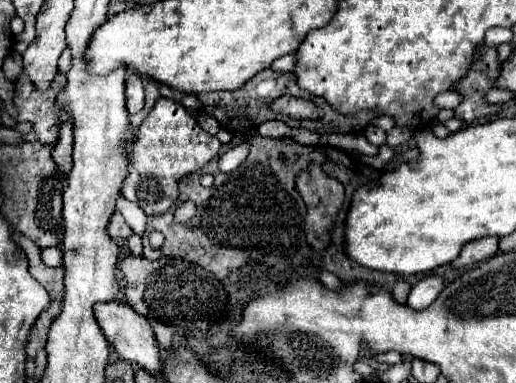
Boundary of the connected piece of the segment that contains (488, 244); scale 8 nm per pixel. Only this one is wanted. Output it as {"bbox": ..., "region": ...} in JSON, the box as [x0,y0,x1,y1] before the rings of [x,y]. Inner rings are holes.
{"bbox":[451,236,498,268],"region":[[[486,236],[468,242],[459,256],[451,263],[455,268],[464,268],[492,258],[498,252],[498,236]]]}

